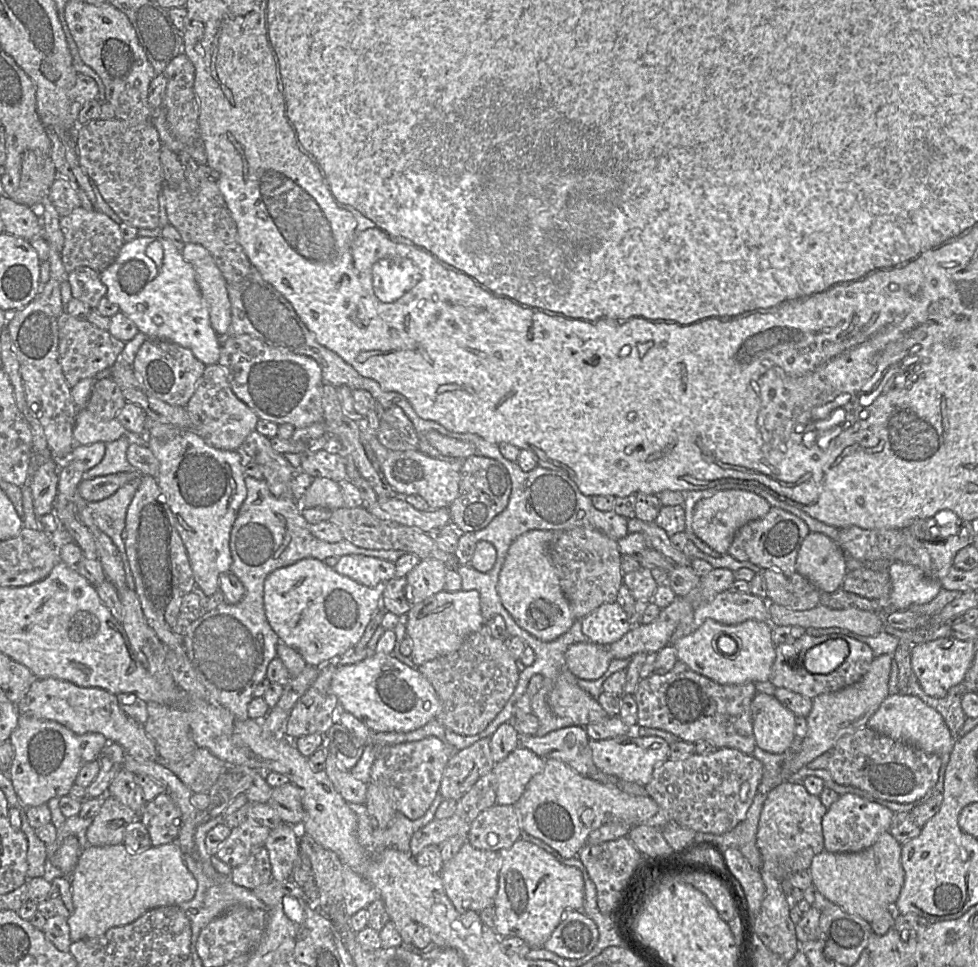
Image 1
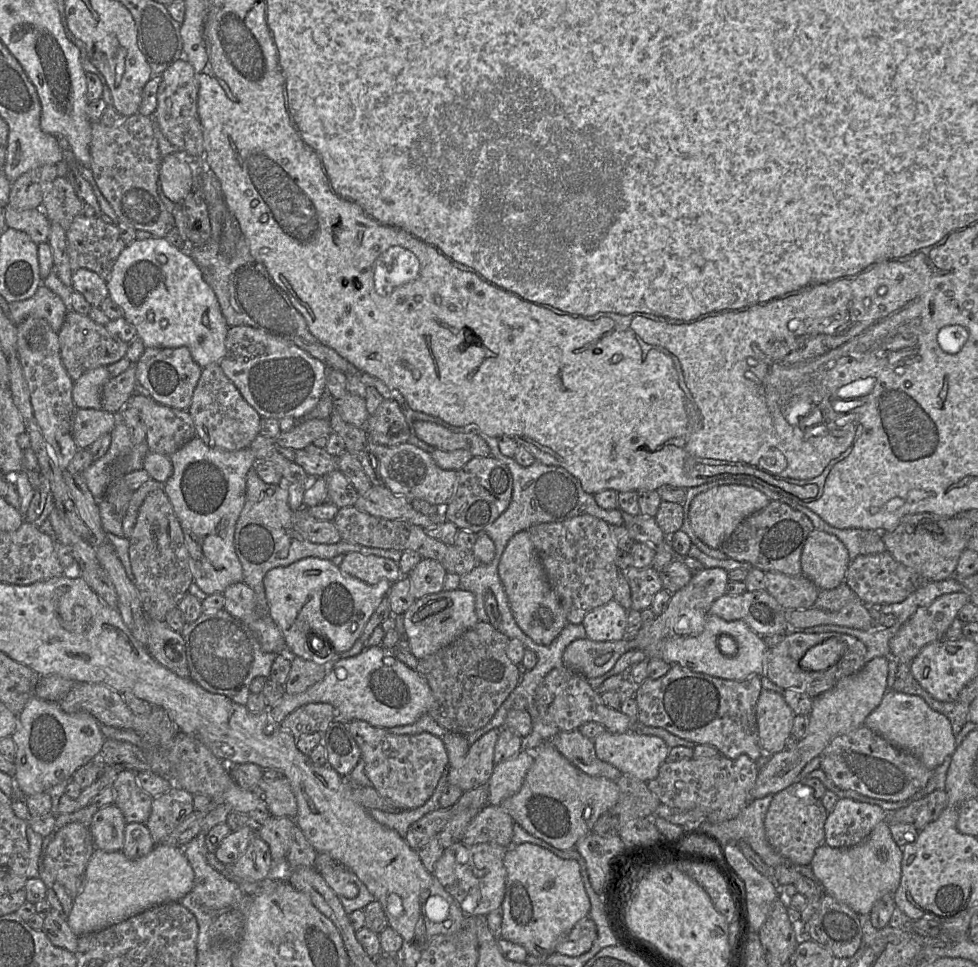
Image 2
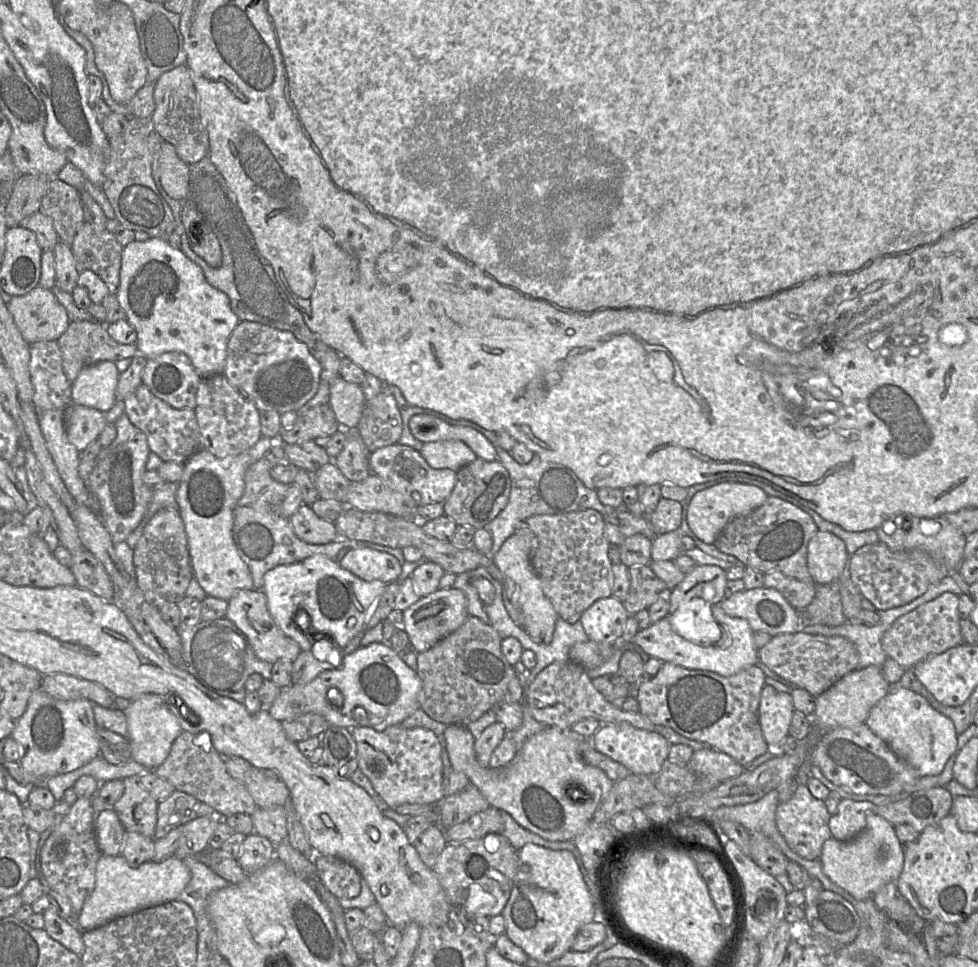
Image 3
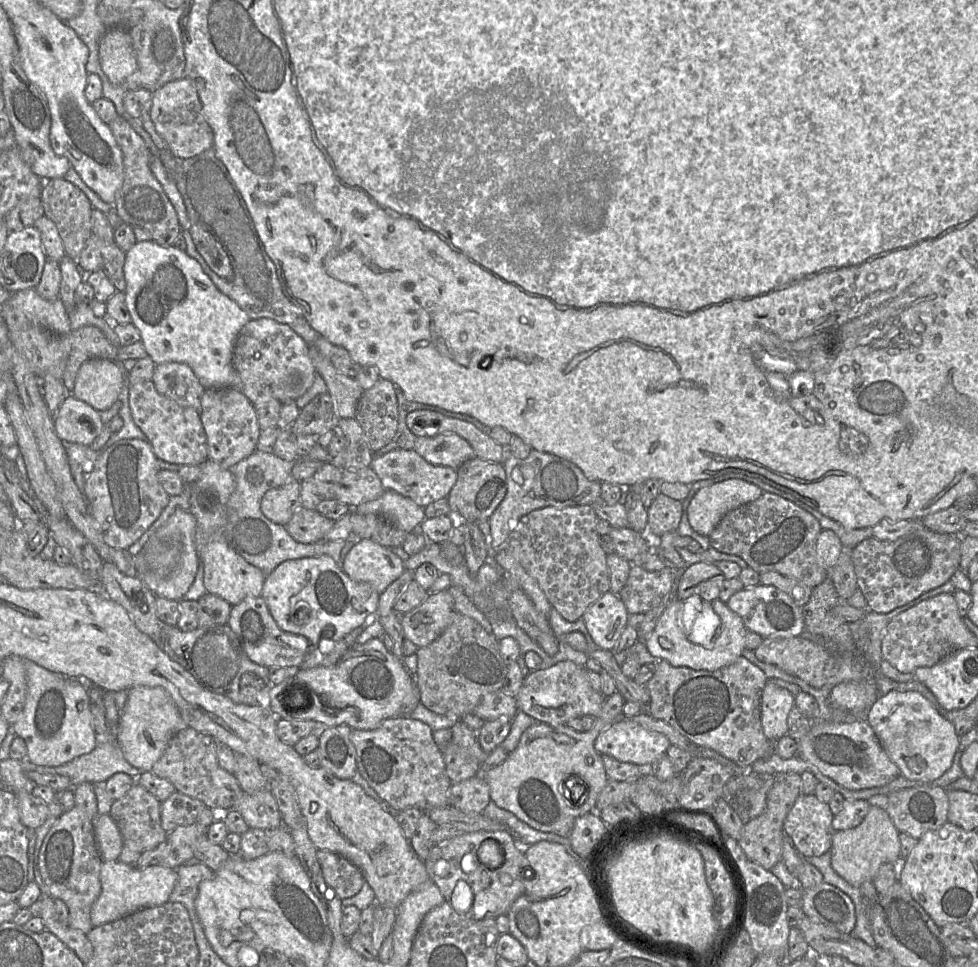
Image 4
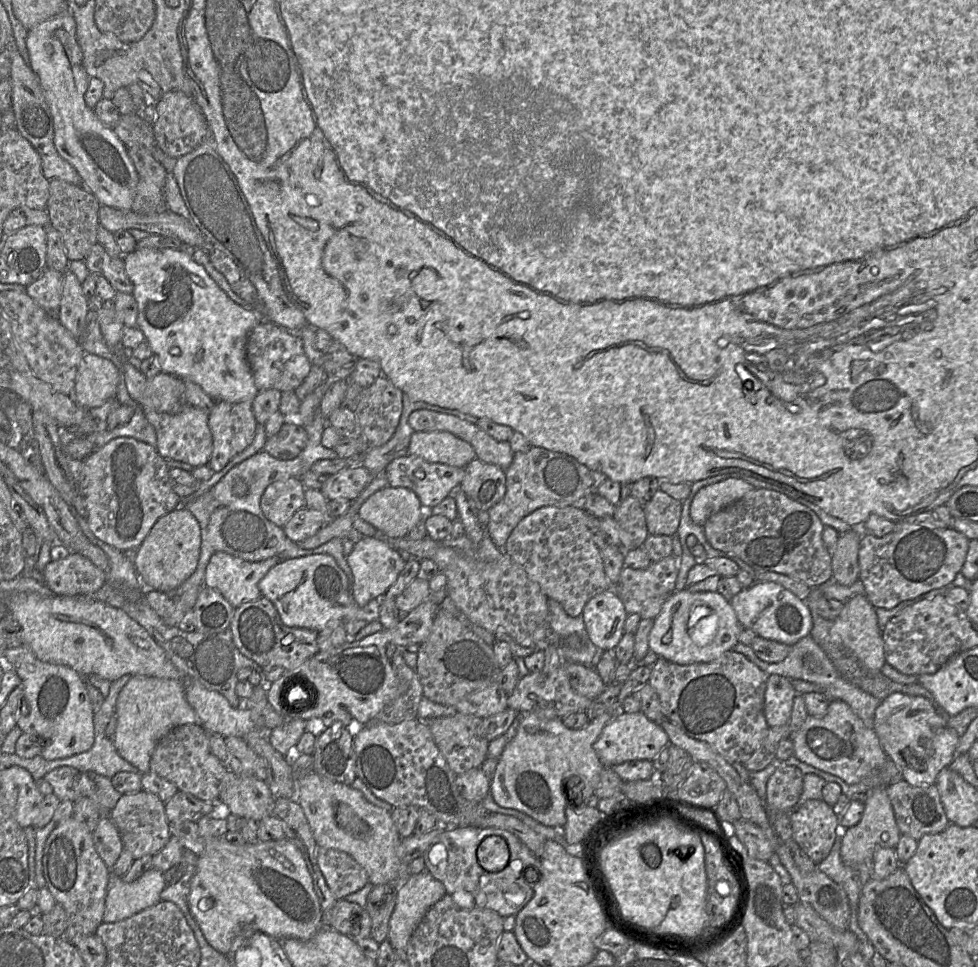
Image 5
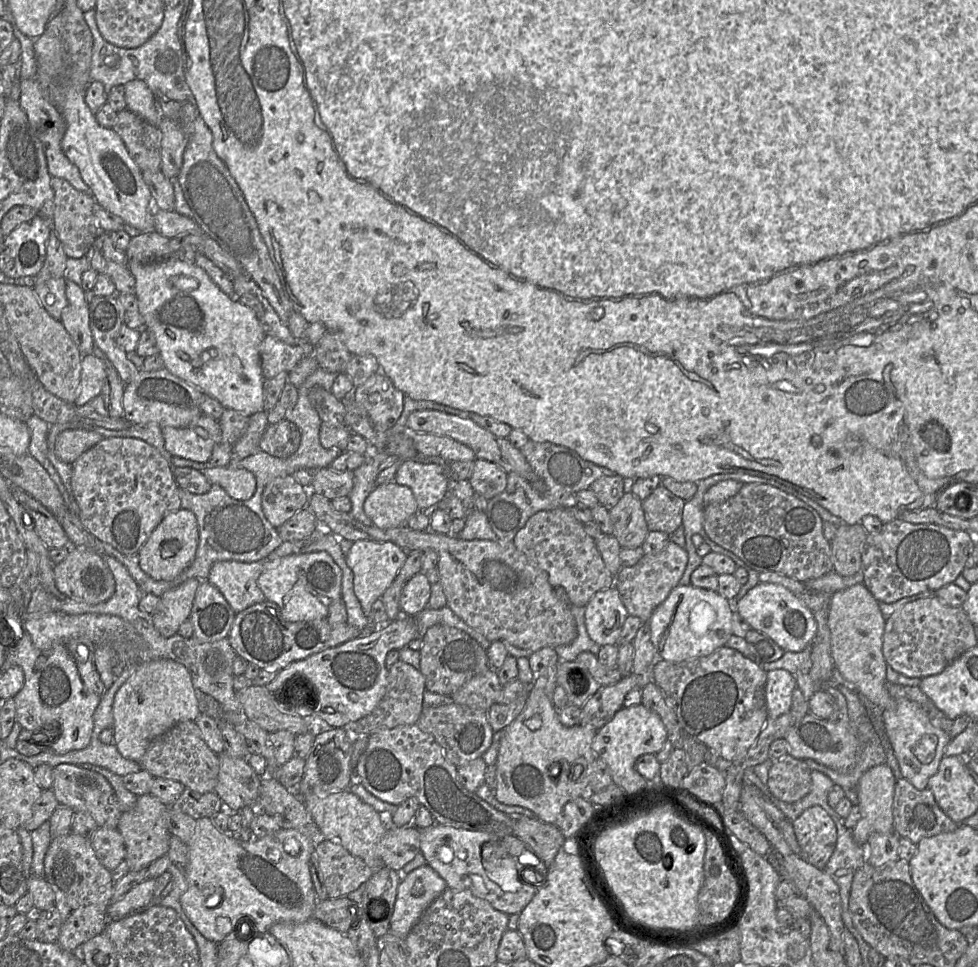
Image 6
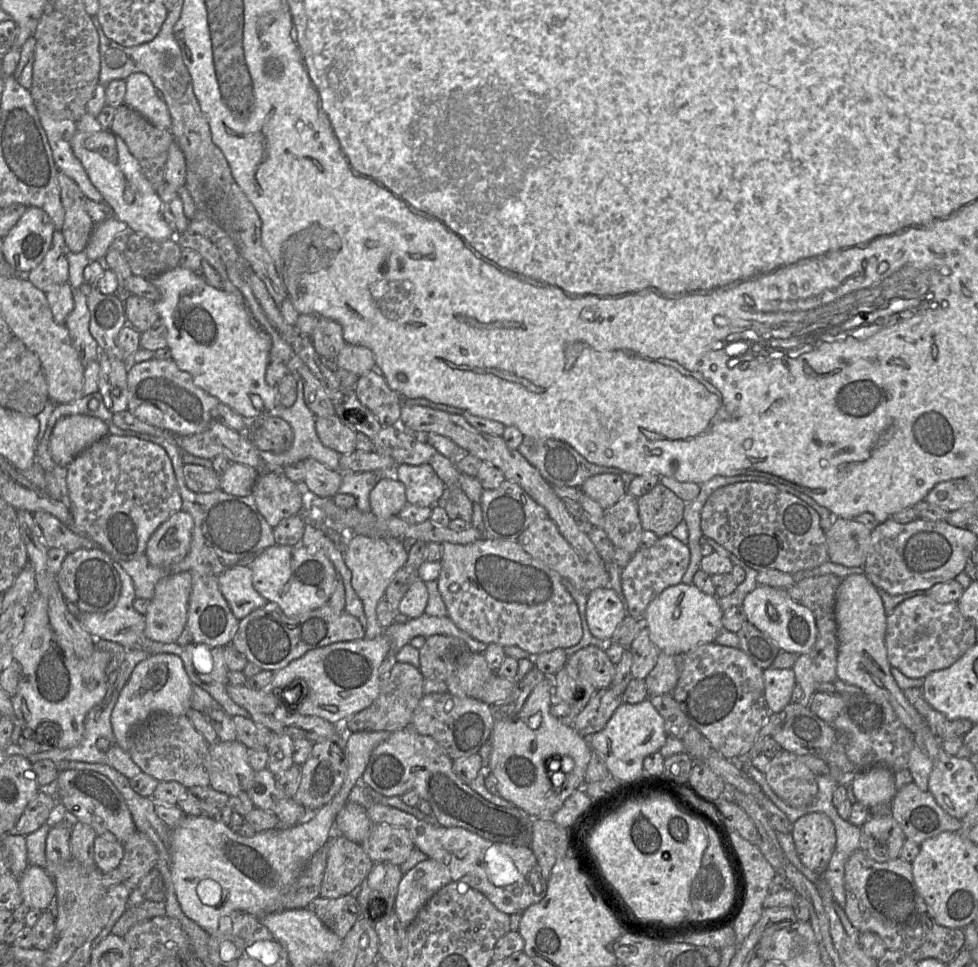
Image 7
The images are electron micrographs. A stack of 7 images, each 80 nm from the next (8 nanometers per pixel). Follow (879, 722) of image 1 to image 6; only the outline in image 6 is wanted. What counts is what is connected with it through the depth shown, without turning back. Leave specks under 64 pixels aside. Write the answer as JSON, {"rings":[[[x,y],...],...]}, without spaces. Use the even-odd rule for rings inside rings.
{"rings":[[[905,698],[895,699],[894,708],[883,709],[881,718],[902,778],[908,780],[918,790],[926,789],[929,779],[939,769],[945,748],[951,738],[942,729],[932,724],[928,714],[918,703]]]}

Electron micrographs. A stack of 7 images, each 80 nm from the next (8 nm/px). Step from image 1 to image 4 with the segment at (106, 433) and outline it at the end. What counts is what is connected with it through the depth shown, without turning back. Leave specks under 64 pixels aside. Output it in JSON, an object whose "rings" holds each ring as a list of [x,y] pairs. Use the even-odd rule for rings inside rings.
{"rings":[[[70,394],[61,405],[54,426],[63,442],[90,446],[103,430],[104,423],[96,409]]]}

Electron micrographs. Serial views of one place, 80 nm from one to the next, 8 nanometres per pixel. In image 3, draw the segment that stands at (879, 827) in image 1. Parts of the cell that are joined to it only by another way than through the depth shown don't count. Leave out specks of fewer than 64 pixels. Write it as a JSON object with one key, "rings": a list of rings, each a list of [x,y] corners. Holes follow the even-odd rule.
{"rings":[[[841,799],[836,813],[829,819],[831,836],[840,841],[851,840],[865,828],[867,814],[877,813],[877,807],[869,801]]]}

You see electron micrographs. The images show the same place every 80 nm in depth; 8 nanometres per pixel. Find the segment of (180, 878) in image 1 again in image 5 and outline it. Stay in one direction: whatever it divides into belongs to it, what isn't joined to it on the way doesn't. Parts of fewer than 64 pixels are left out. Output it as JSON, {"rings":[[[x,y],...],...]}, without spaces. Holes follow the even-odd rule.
{"rings":[[[153,868],[133,882],[123,881],[110,869],[103,923],[124,920],[157,904],[165,887],[163,873]]]}

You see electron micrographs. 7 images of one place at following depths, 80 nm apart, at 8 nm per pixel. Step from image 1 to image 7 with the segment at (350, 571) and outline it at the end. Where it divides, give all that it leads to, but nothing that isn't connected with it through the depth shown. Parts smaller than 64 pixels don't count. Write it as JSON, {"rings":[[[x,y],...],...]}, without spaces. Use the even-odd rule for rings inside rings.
{"rings":[[[351,535],[347,538],[344,561],[352,574],[352,587],[361,599],[367,619],[364,638],[372,640],[384,633],[376,615],[378,603],[384,599],[385,592],[396,573],[404,567],[408,552],[404,542],[395,538],[370,538],[363,535]]]}

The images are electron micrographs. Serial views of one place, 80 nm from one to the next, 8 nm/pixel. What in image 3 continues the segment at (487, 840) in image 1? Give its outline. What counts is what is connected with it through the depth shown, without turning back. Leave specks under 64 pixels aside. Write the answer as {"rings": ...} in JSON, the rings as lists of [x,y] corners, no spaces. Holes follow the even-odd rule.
{"rings":[[[489,807],[472,816],[469,820],[443,831],[446,843],[461,843],[465,840],[484,838],[487,834],[500,834],[504,822],[499,809]]]}

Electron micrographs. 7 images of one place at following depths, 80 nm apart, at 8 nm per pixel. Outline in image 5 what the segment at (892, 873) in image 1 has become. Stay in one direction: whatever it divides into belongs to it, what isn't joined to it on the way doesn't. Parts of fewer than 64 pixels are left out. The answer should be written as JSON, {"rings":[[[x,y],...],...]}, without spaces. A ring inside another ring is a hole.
{"rings":[[[887,787],[870,789],[864,797],[864,812],[861,820],[844,830],[841,844],[841,860],[846,866],[871,864],[877,848],[896,848],[901,832],[897,826]]]}

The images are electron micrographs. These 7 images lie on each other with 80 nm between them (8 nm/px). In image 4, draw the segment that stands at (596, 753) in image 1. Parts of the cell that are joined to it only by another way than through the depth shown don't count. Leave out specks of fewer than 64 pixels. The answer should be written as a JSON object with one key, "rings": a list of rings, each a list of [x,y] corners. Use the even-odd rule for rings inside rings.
{"rings":[[[621,718],[598,735],[594,748],[601,755],[648,768],[670,745],[665,735],[644,728],[631,718]]]}

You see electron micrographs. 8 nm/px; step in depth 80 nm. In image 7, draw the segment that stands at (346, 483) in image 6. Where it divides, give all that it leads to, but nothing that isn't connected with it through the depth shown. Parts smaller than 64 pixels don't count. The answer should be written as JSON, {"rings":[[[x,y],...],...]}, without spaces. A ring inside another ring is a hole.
{"rings":[[[313,458],[303,461],[305,479],[300,485],[312,498],[333,498],[343,480],[343,472],[331,470]]]}

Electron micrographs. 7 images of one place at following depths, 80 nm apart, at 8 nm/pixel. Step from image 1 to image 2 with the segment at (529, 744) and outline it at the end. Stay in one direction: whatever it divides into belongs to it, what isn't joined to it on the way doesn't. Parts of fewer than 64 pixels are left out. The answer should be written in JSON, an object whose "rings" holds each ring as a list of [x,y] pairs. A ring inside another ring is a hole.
{"rings":[[[579,729],[560,731],[550,741],[565,758],[588,775],[612,781],[622,775],[618,768],[598,758],[593,740],[585,737]]]}

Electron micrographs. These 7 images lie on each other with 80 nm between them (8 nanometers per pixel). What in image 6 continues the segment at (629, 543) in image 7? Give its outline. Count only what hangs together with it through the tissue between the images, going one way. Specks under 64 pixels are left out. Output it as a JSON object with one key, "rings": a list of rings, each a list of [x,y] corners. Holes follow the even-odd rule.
{"rings":[[[625,493],[608,511],[613,525],[612,535],[620,546],[630,549],[641,547],[649,533],[642,501],[632,493]]]}

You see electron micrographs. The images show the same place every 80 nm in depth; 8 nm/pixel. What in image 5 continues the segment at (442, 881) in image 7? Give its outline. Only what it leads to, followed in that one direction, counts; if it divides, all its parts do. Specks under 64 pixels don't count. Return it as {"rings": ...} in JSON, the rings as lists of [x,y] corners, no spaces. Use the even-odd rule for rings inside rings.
{"rings":[[[427,870],[405,879],[398,889],[396,906],[389,922],[388,939],[395,950],[406,950],[427,911],[445,894],[444,884]]]}

